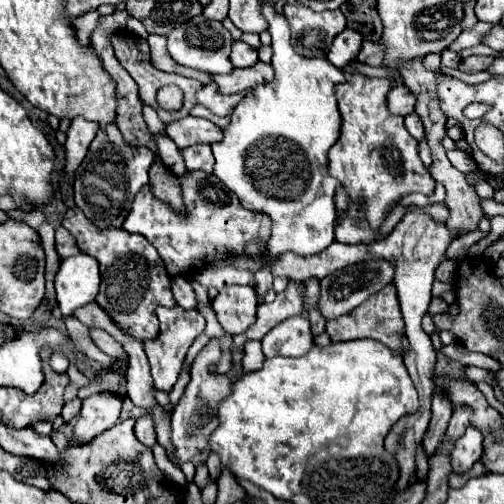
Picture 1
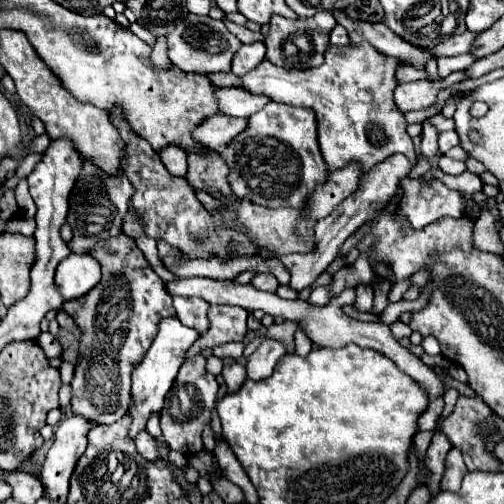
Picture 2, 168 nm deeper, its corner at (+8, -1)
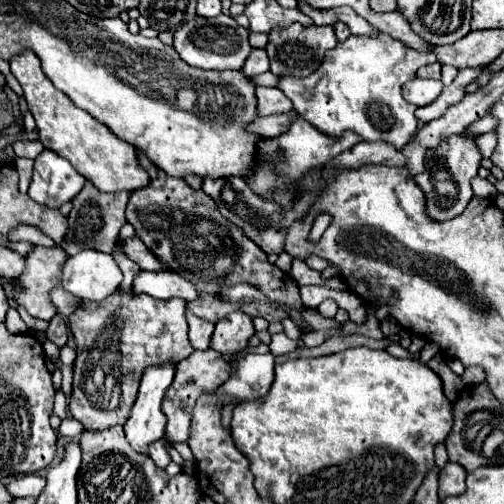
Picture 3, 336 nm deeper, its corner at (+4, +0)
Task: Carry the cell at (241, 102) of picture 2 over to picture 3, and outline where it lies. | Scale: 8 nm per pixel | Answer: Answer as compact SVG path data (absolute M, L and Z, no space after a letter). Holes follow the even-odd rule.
M256 86L256 100L258 100L258 104L256 104L258 116L286 114L292 110L292 102L278 88Z

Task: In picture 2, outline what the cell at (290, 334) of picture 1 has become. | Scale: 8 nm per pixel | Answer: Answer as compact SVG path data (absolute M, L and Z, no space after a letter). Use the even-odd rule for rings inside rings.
M270 339L262 341L262 345L256 349L256 353L250 355L250 359L246 363L246 379L262 381L262 379L270 377L276 361L282 355L286 355L284 345L280 345L278 341L270 341Z

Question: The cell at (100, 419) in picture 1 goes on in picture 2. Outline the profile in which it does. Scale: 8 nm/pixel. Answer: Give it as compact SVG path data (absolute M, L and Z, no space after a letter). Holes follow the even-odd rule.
M76 415L64 419L58 425L54 433L54 443L46 455L40 475L40 481L44 485L44 495L50 501L66 503L70 489L70 475L76 467L76 461L82 457L86 449L88 429L90 421L84 421L84 417Z

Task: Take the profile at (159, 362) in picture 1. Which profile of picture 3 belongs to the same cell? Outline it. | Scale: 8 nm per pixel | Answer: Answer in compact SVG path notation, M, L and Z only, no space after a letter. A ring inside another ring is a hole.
M168 362L168 364L162 364L162 366L148 366L144 370L140 390L138 390L138 398L134 402L134 408L132 408L128 422L124 424L126 440L140 454L148 454L148 444L154 442L154 440L160 440L164 436L166 416L162 412L162 400L164 400L164 392L170 388L170 384L174 380L174 370L176 370L174 362Z

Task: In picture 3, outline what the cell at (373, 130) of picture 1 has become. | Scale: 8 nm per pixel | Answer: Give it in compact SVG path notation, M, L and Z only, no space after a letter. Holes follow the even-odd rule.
M378 34L376 38L370 36L350 36L344 42L338 42L336 48L328 50L322 66L312 72L310 76L298 78L298 76L282 76L276 84L294 104L294 110L302 114L304 120L308 120L312 126L316 126L322 134L328 134L332 138L340 138L342 132L354 132L364 142L388 142L394 148L402 148L416 136L416 106L408 104L402 98L402 86L416 76L416 70L426 64L434 64L436 56L432 52L416 52L412 48L406 48L402 42L394 40L388 34Z

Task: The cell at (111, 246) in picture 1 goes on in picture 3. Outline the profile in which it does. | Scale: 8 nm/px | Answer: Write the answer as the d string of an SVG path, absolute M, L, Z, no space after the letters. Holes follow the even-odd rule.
M116 242L112 256L124 274L120 288L100 304L82 300L80 308L68 318L78 348L74 362L74 392L68 400L68 410L86 430L124 424L134 406L144 368L168 360L180 362L194 352L184 318L186 302L180 298L158 300L148 294L134 294L132 282L140 272L140 266L122 252L120 242Z

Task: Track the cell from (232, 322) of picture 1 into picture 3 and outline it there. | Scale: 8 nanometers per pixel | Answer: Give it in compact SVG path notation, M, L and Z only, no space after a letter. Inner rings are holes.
M234 310L224 320L216 322L216 330L212 334L210 348L216 352L222 352L222 354L238 352L238 350L246 348L248 338L252 334L254 334L252 318L242 310Z

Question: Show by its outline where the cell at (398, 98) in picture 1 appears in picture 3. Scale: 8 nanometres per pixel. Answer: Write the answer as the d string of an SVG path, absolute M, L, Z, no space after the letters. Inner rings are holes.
M414 78L408 84L404 84L402 96L404 96L406 102L410 102L414 106L428 106L428 104L432 104L440 96L442 88L444 88L442 80Z

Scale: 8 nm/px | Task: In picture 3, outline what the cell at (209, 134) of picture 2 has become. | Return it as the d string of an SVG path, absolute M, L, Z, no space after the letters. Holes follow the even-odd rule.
M276 114L276 116L264 116L264 118L256 118L252 120L252 124L246 124L244 130L252 132L256 136L262 138L272 138L278 136L280 132L286 132L290 126L290 114Z

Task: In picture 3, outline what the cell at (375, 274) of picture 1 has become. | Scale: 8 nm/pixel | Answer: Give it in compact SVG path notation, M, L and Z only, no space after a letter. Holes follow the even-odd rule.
M278 332L278 334L272 334L272 354L274 356L284 356L284 354L290 354L298 348L298 344L294 340L290 340L286 336L286 332Z

